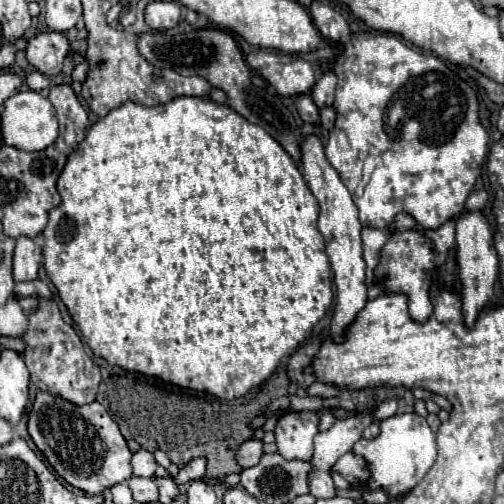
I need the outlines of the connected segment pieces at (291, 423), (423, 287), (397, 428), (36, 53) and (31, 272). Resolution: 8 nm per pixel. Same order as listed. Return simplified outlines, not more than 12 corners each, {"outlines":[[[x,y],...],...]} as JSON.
{"outlines":[[[286,412],[274,434],[286,460],[310,460],[318,412]],[[410,214],[392,220],[374,268],[386,294],[406,294],[416,322],[430,302],[436,252]],[[396,414],[354,444],[370,488],[412,490],[436,460],[426,418]],[[60,32],[28,38],[26,58],[46,76],[62,72],[70,44]],[[16,238],[14,280],[34,280],[42,262],[32,238]]]}

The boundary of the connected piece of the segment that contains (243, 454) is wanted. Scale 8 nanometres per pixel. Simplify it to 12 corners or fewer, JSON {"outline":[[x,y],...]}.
{"outline":[[246,440],[236,452],[242,468],[256,466],[262,454],[260,440]]}

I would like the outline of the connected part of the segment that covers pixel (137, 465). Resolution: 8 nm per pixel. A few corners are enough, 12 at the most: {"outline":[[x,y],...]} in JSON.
{"outline":[[140,448],[132,454],[134,476],[152,478],[154,456]]}

